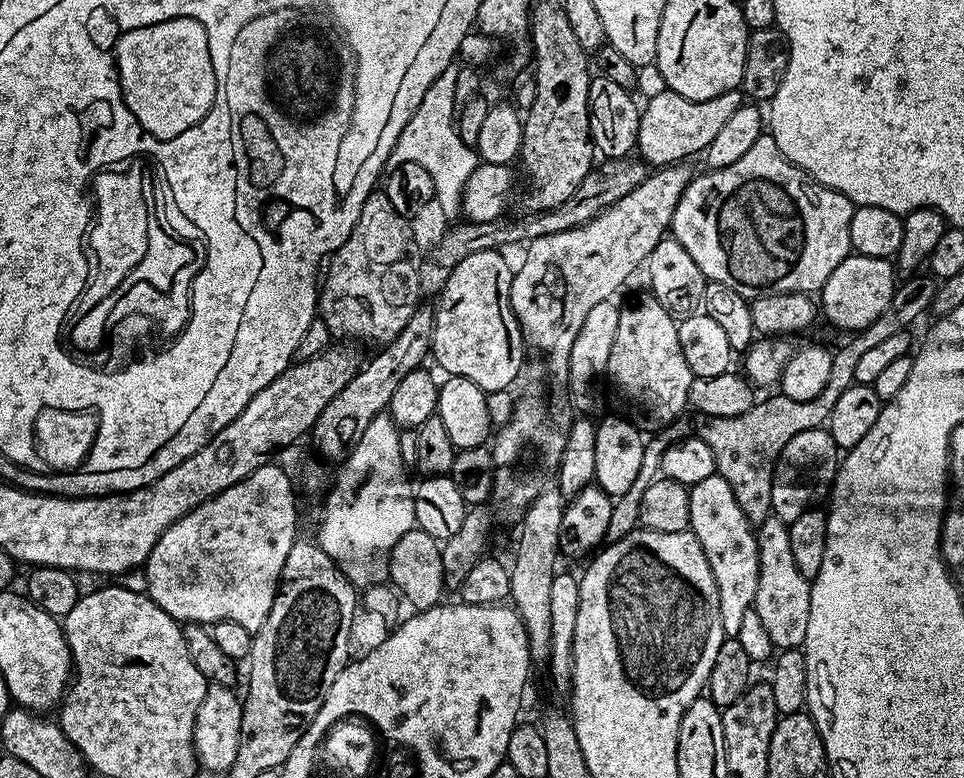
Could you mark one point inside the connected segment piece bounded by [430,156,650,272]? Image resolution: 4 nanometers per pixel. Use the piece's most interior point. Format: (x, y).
(605, 185)

